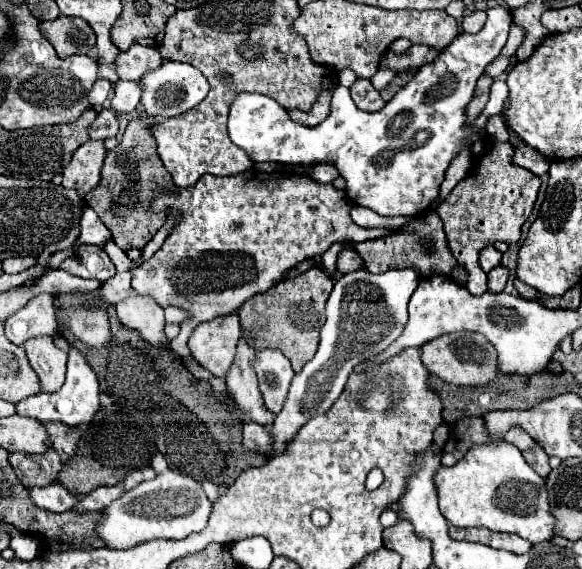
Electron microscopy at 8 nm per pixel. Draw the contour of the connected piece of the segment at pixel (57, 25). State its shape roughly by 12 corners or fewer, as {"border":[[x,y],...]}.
{"border":[[81,18],[41,22],[59,58],[87,54],[95,32]]}

